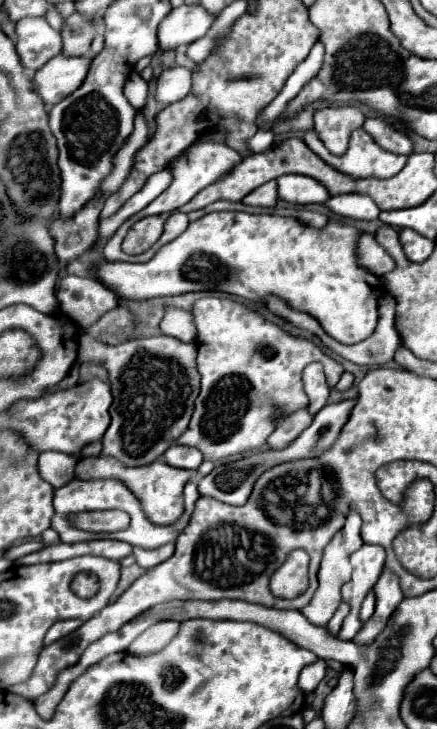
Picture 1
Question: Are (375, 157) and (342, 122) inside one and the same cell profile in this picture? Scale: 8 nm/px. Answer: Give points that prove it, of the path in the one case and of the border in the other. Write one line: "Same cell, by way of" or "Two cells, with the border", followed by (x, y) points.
Two cells, with the border (314, 129), (318, 133), (319, 140), (329, 149), (329, 152), (343, 155), (347, 151), (350, 135), (356, 129), (362, 127)

